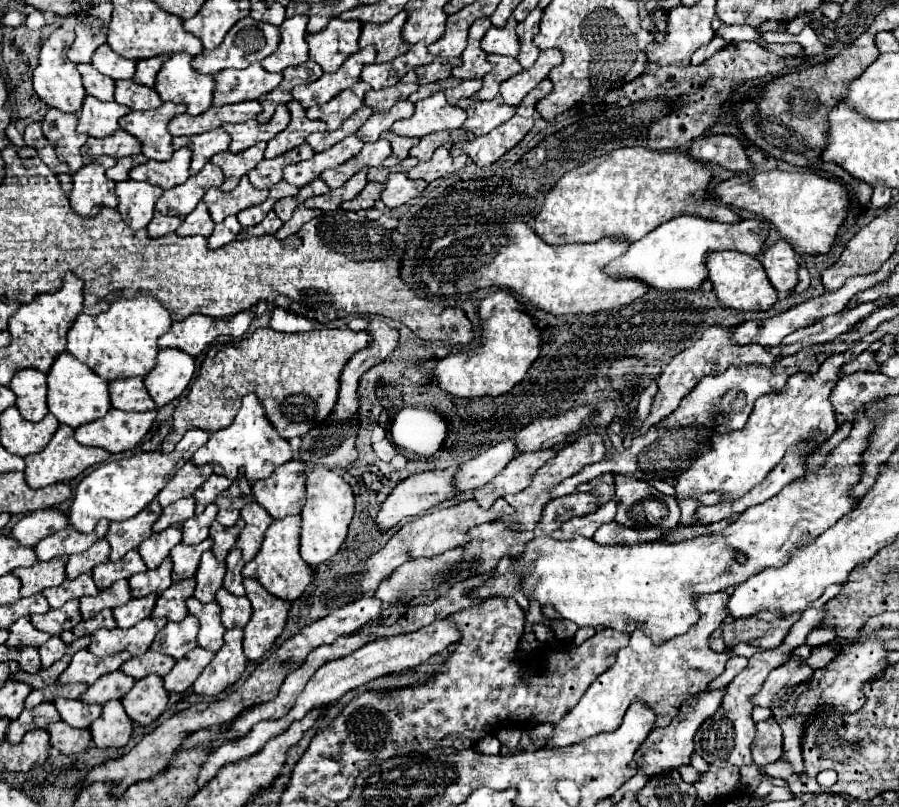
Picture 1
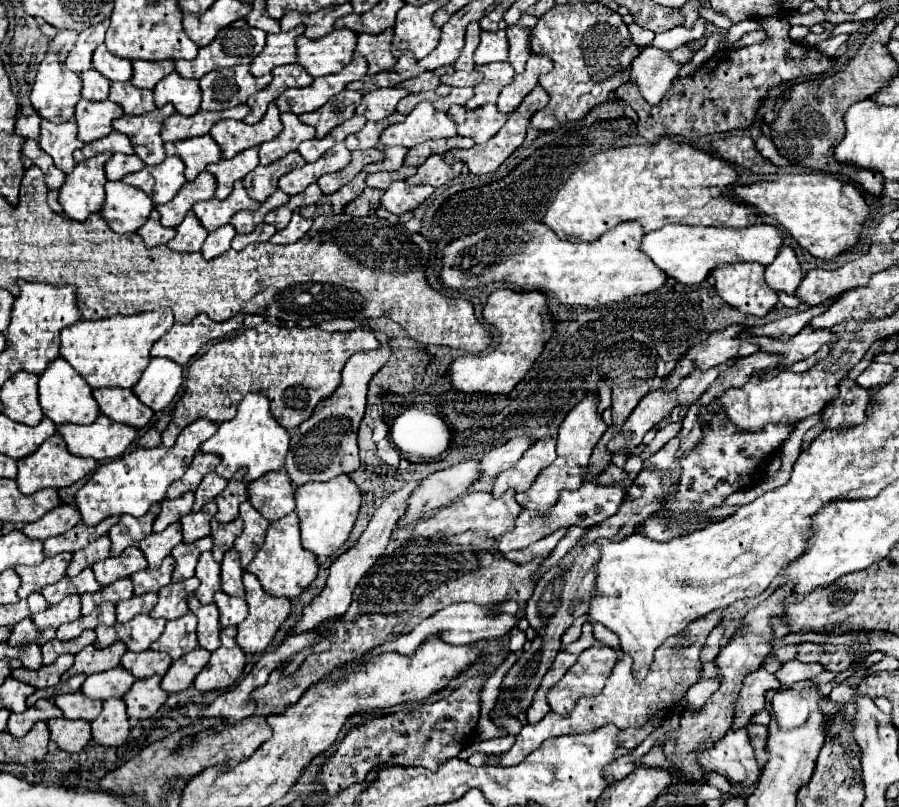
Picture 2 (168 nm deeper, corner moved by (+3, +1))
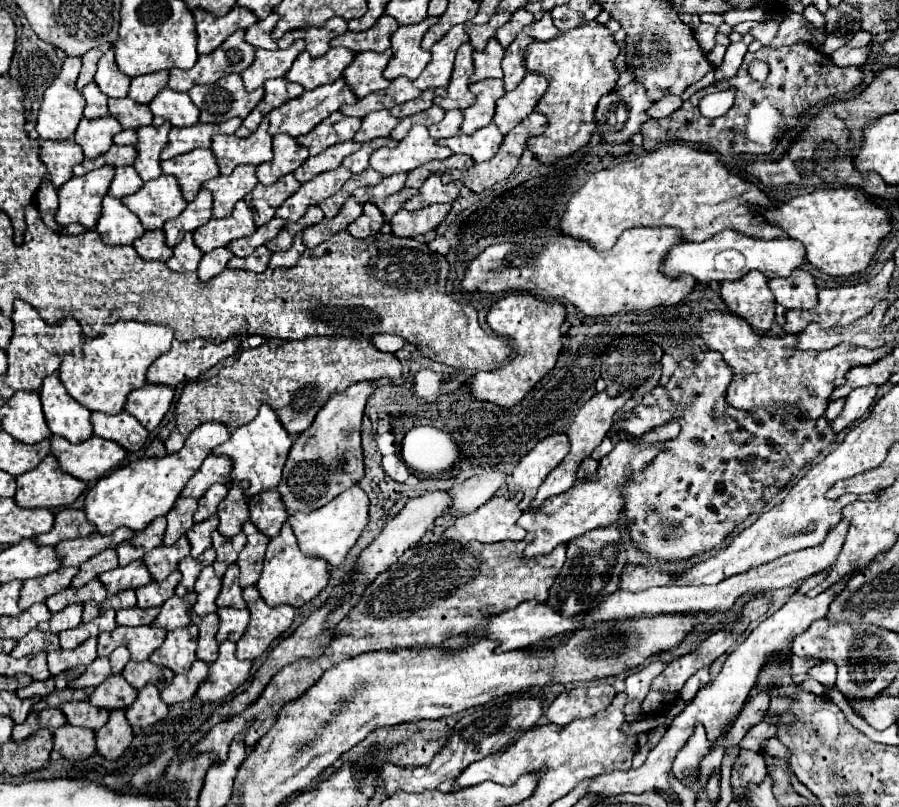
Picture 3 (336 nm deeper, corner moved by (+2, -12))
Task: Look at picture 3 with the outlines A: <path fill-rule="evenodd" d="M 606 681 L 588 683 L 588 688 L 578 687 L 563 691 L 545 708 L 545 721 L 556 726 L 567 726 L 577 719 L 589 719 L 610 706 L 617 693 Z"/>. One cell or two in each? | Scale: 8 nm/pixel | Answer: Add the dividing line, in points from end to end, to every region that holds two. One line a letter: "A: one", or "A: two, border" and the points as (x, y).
A: one

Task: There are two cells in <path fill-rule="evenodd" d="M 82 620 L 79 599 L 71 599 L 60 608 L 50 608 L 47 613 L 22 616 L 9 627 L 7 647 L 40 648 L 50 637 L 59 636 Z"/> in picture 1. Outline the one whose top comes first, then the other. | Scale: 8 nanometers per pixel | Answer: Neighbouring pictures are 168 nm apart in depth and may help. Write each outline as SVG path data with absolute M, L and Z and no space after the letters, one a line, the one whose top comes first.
M71 599L60 608L50 608L47 613L34 614L31 623L38 631L43 631L52 636L59 636L63 631L72 629L82 620L79 599Z
M22 616L9 627L9 639L6 640L7 647L36 647L44 645L52 635L43 631L38 631L31 623L31 616Z

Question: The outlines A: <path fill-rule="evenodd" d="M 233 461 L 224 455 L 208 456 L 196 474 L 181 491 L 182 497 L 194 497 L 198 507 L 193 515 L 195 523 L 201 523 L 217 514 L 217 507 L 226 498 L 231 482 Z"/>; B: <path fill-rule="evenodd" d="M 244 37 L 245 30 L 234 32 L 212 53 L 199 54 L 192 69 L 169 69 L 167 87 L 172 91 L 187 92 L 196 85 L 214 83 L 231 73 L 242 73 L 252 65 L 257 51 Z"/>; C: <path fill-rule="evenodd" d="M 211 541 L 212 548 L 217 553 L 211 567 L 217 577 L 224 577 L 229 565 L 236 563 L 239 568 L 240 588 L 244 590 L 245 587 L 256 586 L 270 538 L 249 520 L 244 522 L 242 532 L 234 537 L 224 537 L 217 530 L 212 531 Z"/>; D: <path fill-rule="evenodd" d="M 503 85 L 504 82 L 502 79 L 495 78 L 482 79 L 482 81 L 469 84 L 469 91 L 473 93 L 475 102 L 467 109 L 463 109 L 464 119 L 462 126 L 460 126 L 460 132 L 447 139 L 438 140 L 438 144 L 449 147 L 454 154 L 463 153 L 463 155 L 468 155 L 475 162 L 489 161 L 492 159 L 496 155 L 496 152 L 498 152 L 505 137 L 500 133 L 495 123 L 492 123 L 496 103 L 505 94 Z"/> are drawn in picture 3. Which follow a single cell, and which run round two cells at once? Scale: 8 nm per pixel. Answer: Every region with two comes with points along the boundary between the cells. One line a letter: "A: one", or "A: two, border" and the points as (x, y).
A: two, border (227, 485), (215, 482), (198, 500)
B: one
C: two, border (242, 531), (246, 541), (237, 555), (236, 562)
D: two, border (491, 123), (481, 126), (470, 133), (460, 132)

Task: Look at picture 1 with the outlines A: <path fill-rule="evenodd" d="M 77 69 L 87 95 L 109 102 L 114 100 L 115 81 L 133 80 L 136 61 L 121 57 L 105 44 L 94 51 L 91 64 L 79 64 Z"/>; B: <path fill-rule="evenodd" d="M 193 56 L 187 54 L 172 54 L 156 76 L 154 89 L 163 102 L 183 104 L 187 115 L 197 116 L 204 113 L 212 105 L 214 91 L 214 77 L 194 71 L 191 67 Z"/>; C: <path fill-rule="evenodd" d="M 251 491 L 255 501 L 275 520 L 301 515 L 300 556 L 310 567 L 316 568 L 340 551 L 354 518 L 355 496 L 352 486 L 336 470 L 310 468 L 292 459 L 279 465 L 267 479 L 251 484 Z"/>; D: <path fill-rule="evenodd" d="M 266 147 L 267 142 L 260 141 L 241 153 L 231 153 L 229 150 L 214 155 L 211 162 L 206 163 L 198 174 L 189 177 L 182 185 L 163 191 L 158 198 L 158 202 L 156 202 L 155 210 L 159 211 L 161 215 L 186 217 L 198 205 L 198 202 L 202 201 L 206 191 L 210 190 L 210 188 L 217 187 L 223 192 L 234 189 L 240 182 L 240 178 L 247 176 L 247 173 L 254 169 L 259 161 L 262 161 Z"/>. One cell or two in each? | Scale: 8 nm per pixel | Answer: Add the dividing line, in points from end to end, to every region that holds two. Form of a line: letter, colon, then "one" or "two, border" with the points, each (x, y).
A: two, border (91, 63), (102, 72), (114, 81)
B: one
C: two, border (310, 468), (306, 474), (304, 503), (299, 514)
D: two, border (210, 162), (222, 173), (222, 181), (219, 187)

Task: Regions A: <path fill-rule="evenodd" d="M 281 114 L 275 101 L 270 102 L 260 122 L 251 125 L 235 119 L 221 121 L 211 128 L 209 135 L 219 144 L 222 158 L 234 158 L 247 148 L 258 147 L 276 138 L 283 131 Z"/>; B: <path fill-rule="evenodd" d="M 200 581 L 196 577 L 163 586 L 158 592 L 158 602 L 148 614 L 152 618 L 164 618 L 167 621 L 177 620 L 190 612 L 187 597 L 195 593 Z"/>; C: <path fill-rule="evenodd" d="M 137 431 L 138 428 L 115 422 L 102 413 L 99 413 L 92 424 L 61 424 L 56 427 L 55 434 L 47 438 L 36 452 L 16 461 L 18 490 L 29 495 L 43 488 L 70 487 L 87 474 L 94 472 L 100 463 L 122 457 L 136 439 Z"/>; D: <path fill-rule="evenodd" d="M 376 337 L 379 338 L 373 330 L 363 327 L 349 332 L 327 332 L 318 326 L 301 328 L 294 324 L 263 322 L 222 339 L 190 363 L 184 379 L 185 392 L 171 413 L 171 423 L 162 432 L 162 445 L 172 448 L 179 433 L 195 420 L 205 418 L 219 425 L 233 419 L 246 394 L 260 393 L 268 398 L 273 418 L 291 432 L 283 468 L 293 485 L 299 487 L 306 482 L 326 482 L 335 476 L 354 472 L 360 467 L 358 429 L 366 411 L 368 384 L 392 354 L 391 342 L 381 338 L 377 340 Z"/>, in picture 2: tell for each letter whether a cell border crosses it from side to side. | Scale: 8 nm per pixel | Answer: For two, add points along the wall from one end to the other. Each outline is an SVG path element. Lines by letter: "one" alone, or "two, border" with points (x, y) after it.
A: one
B: one
C: two, border (57, 430), (63, 438), (66, 447), (72, 453), (92, 457), (99, 463)
D: two, border (381, 340), (374, 349), (357, 351), (344, 364), (338, 386), (291, 432)

